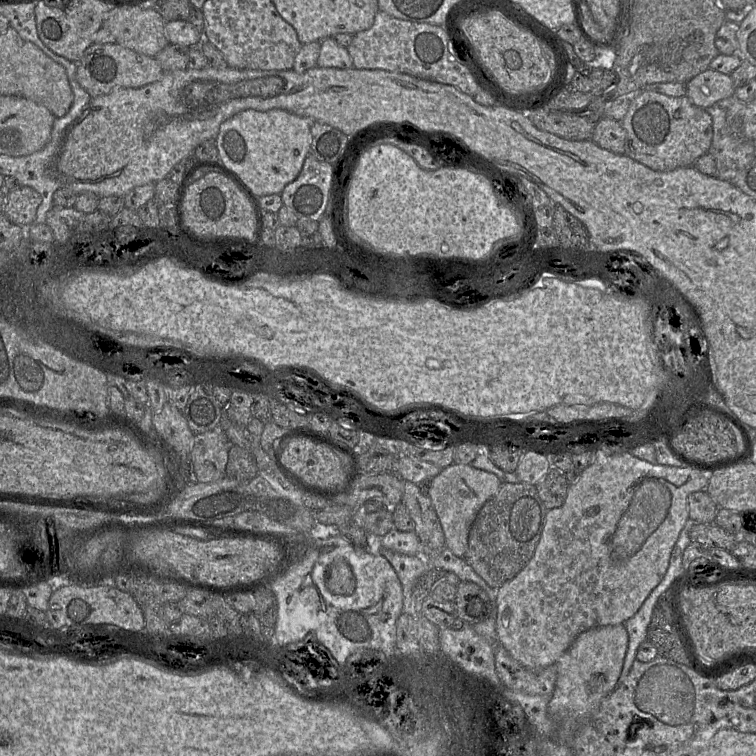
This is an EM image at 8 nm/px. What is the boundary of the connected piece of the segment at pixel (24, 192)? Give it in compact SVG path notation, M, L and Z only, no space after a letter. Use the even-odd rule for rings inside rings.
M18 186L6 191L3 213L14 224L27 228L35 223L41 195L30 186Z

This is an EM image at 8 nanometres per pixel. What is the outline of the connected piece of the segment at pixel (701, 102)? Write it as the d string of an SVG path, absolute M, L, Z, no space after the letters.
M706 69L686 83L686 96L701 108L712 106L734 94L735 86L730 75Z

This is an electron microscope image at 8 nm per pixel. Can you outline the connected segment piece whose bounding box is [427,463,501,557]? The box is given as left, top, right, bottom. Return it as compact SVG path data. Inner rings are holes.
M451 464L443 468L430 481L428 497L439 519L445 546L457 557L463 557L468 547L468 535L477 513L500 487L500 480L493 473L474 468L470 464Z

